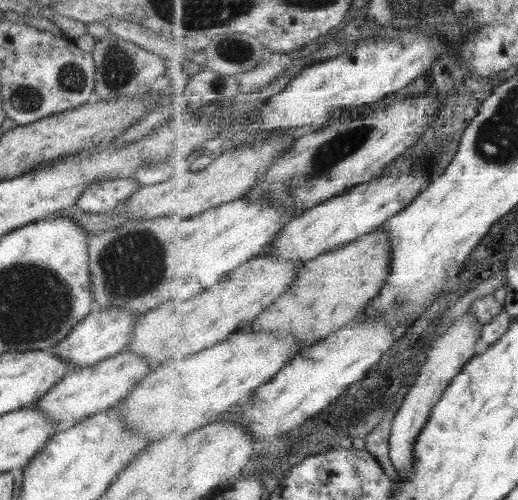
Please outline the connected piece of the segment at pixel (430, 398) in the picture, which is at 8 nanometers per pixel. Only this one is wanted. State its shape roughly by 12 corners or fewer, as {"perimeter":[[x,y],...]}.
{"perimeter":[[469,310],[431,343],[390,437],[402,477],[416,441],[483,335]]}

